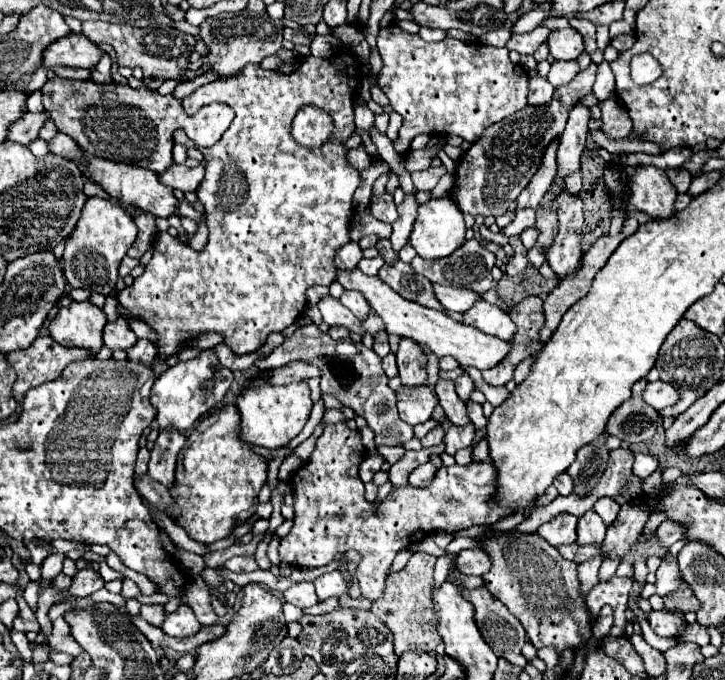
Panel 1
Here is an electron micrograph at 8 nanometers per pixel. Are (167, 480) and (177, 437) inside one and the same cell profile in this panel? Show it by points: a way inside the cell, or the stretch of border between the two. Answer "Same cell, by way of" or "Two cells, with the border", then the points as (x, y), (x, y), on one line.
Same cell, by way of (170, 459)

